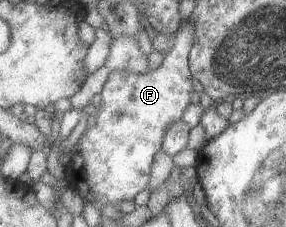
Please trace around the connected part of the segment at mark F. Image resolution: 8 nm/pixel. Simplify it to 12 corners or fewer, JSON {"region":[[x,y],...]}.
{"region":[[195,25],[157,69],[115,70],[62,173],[100,211],[135,199],[191,103]]}

